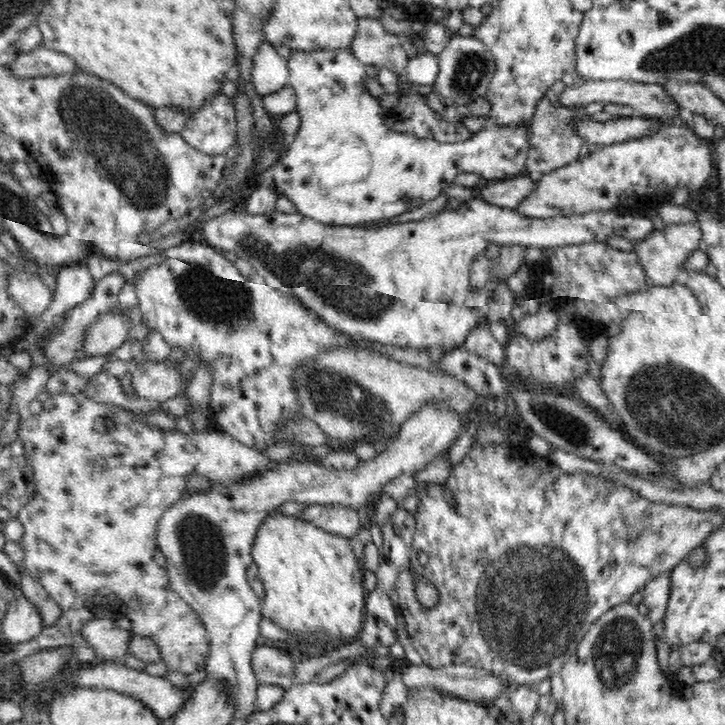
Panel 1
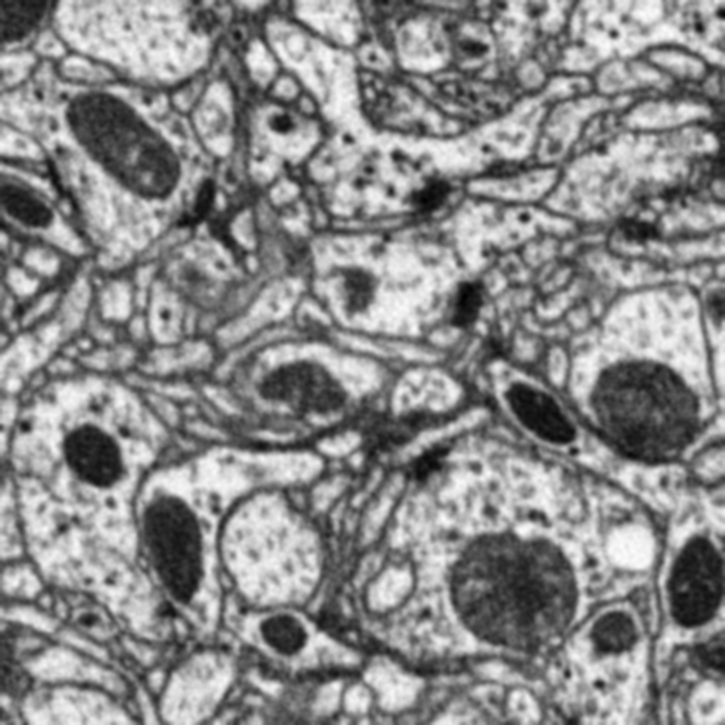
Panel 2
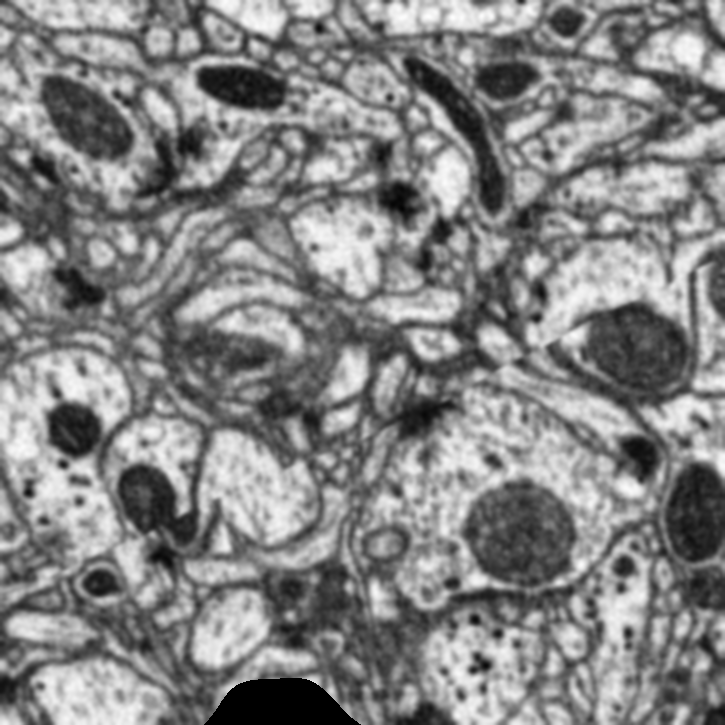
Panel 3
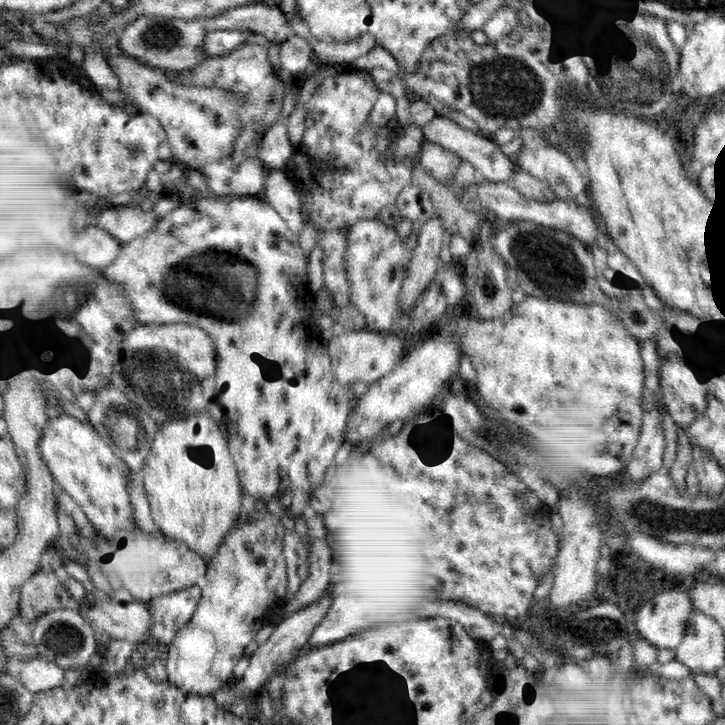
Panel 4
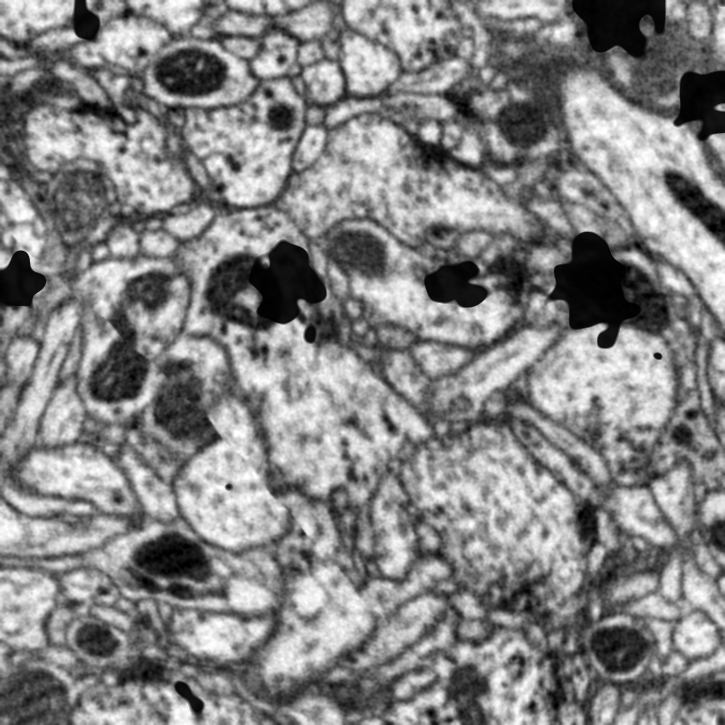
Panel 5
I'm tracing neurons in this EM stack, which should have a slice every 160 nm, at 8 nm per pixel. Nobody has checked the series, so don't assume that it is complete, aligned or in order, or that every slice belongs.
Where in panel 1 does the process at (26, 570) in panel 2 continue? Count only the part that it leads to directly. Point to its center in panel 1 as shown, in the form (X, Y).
(23, 621)

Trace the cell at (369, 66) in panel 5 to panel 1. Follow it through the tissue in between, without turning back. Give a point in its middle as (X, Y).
(312, 16)

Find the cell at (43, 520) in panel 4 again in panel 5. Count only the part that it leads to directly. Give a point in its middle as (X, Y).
(62, 421)

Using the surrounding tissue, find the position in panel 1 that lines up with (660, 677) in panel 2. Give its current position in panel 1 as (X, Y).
(657, 673)

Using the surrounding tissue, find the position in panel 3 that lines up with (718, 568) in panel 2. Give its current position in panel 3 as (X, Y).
(724, 509)

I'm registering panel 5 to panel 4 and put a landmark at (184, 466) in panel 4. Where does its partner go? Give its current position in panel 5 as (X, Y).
(237, 500)

